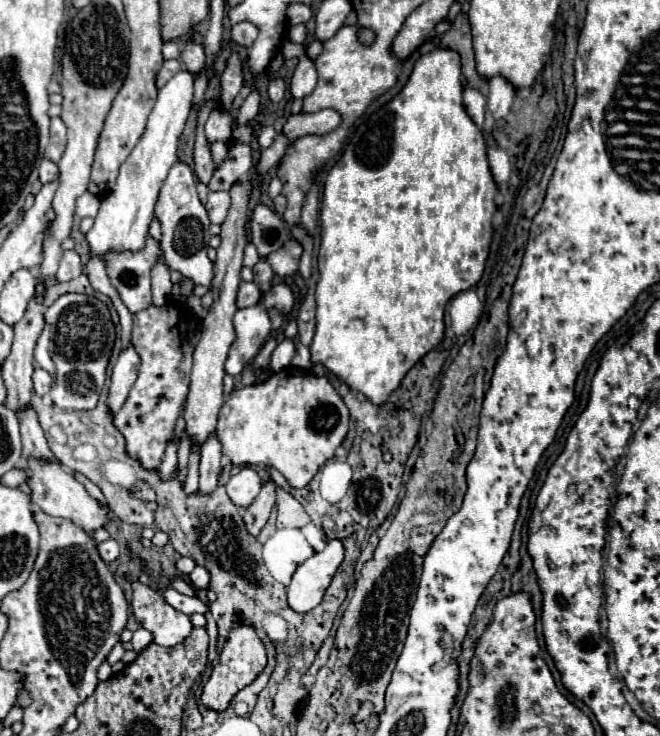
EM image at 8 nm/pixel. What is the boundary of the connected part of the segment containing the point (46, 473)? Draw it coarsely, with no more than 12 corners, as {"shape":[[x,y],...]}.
{"shape":[[27,460],[31,500],[87,532],[111,520],[57,462]]}

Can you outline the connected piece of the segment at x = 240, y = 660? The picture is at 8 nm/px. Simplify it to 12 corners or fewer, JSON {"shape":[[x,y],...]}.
{"shape":[[237,626],[203,686],[223,712],[267,666],[253,626]]}

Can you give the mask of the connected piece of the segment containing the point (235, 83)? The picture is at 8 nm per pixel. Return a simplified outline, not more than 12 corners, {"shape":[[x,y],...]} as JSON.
{"shape":[[231,54],[221,76],[221,106],[243,86],[241,58]]}

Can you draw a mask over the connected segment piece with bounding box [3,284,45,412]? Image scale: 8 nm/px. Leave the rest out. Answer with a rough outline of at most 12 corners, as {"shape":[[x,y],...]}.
{"shape":[[43,284],[3,364],[7,408],[29,406],[33,348],[43,330]]}

